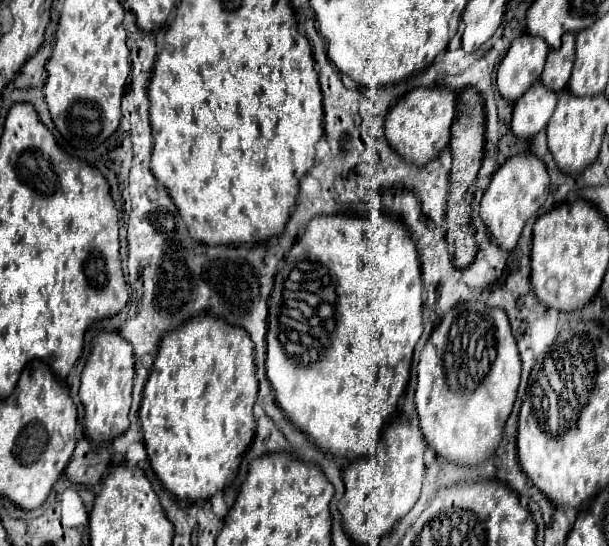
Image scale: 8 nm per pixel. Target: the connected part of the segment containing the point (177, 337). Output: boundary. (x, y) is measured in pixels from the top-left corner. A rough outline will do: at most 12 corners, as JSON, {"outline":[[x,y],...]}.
{"outline":[[247,331],[161,339],[139,419],[179,499],[233,481],[255,435]]}

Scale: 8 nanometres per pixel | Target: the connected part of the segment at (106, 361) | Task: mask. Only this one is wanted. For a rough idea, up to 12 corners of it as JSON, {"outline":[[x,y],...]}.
{"outline":[[99,331],[81,373],[95,445],[129,429],[133,347]]}

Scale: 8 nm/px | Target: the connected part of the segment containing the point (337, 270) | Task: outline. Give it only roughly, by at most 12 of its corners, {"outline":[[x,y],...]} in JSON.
{"outline":[[319,215],[275,275],[267,379],[333,455],[379,441],[423,333],[391,215]]}

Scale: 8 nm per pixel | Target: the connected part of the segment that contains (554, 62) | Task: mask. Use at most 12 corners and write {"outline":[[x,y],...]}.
{"outline":[[575,33],[549,51],[541,83],[555,93],[567,87],[575,63]]}

